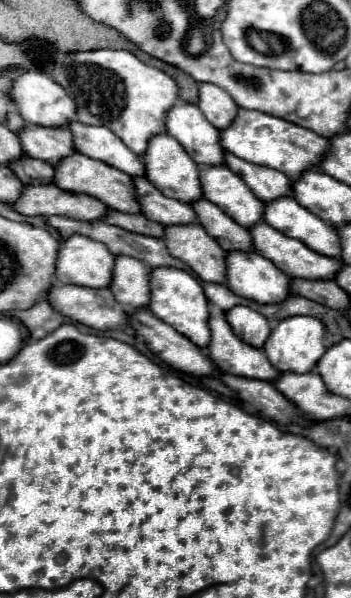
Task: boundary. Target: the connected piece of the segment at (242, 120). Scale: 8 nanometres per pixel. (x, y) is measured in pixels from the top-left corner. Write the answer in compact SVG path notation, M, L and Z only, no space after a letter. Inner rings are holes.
M241 109L237 111L237 117L233 119L233 123L225 129L219 131L221 135L221 145L225 151L255 163L255 165L265 165L271 169L277 169L281 173L285 173L289 179L291 177L299 177L299 173L303 173L303 169L313 169L315 161L319 161L319 153L323 153L323 149L327 149L327 139L311 133L309 129L303 129L295 123L289 123L285 119L261 113L261 111L249 111L249 109Z

